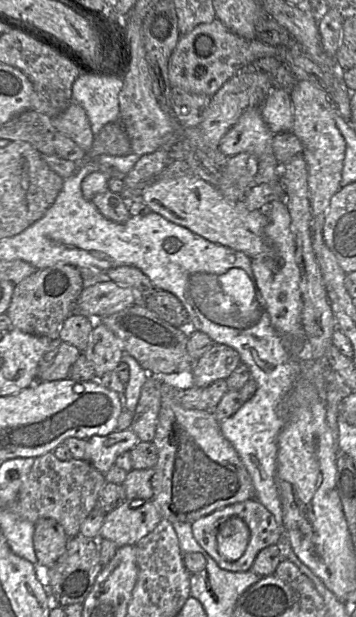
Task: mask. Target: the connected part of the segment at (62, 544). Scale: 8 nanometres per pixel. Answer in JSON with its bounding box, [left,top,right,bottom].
[33,518,69,569]

